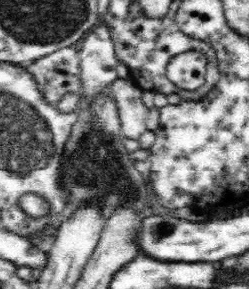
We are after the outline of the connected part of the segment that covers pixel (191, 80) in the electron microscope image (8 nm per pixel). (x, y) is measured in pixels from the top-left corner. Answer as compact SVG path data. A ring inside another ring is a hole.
M184 51L170 58L166 77L183 90L197 90L205 84L207 56L202 51Z

